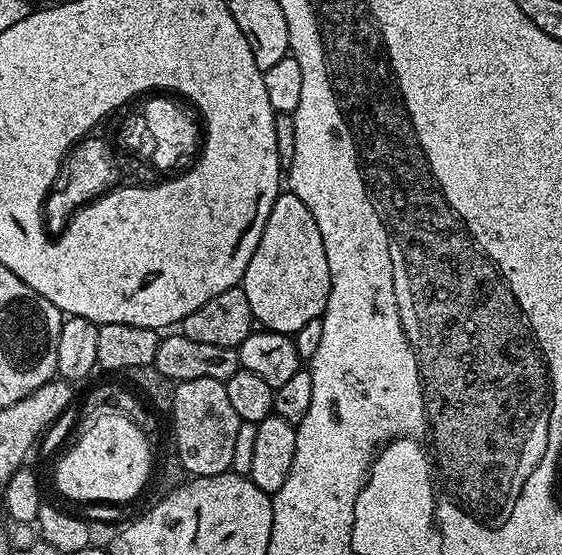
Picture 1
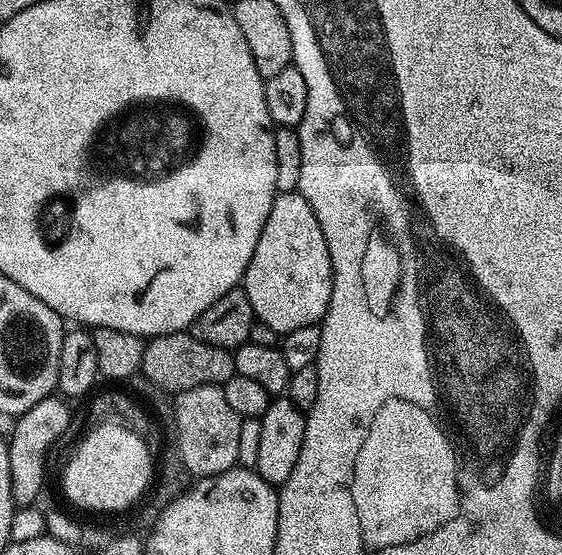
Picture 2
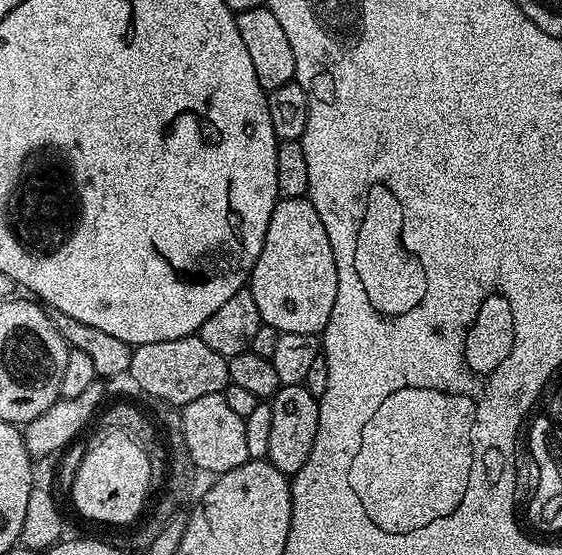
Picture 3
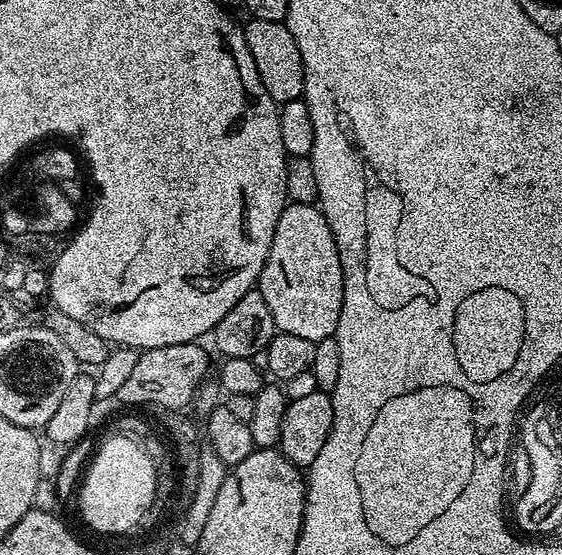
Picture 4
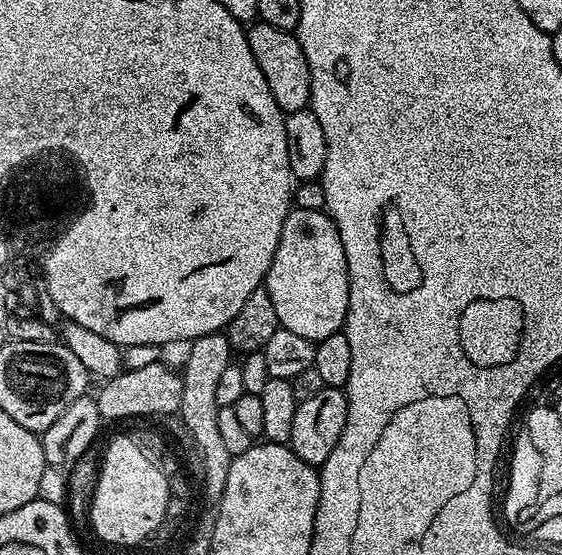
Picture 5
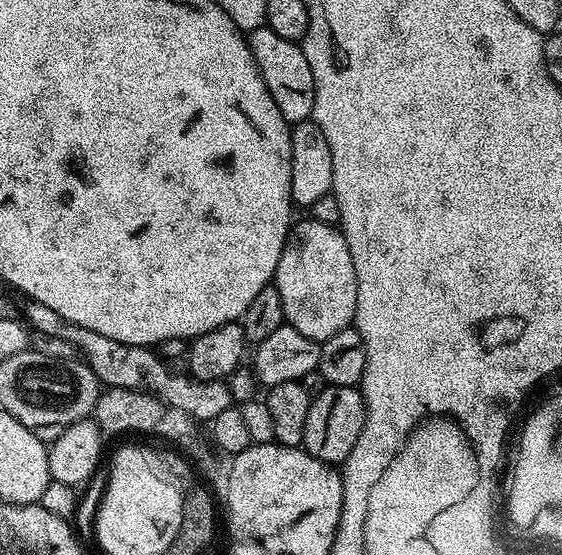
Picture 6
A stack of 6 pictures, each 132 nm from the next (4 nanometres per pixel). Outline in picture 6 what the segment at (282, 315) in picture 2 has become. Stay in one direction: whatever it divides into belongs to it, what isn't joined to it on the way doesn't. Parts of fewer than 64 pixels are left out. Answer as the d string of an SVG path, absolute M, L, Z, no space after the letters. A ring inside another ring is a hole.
M311 218L297 219L289 231L287 242L284 243L282 258L278 258L274 286L282 294L287 327L298 330L298 334L306 334L306 338L317 342L329 340L356 319L358 282L354 258L350 258L350 246L339 227Z

